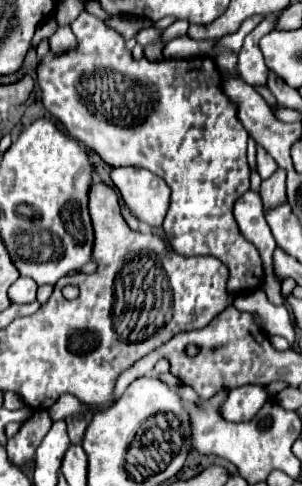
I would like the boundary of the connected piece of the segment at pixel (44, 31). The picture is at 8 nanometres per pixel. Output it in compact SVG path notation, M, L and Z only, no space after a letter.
M54 17L48 18L46 23L42 23L42 25L36 29L36 35L34 35L34 39L32 39L32 47L36 49L42 39L50 39L58 27L59 25Z

